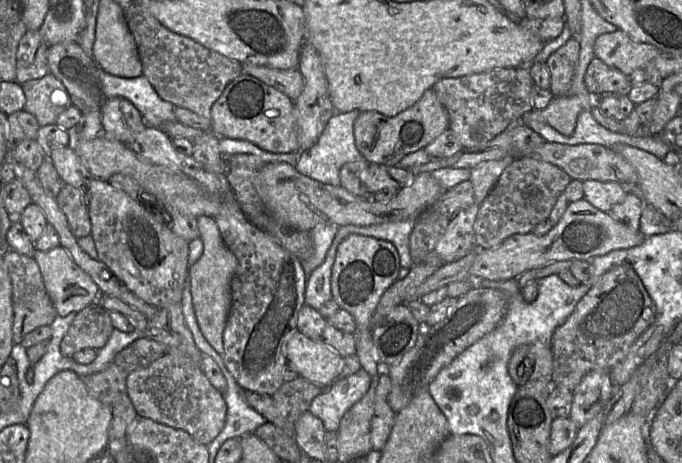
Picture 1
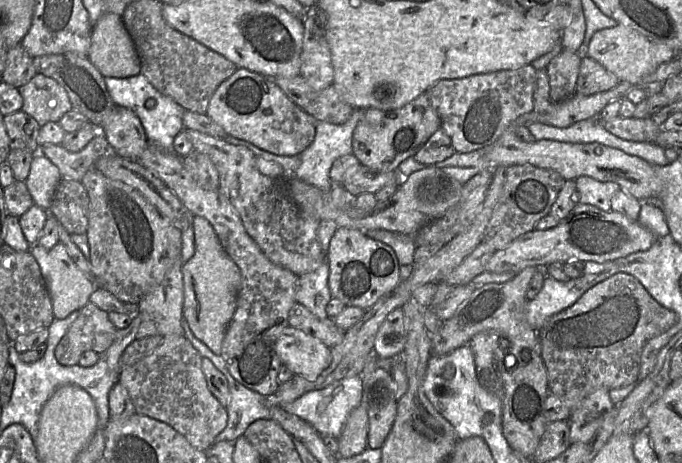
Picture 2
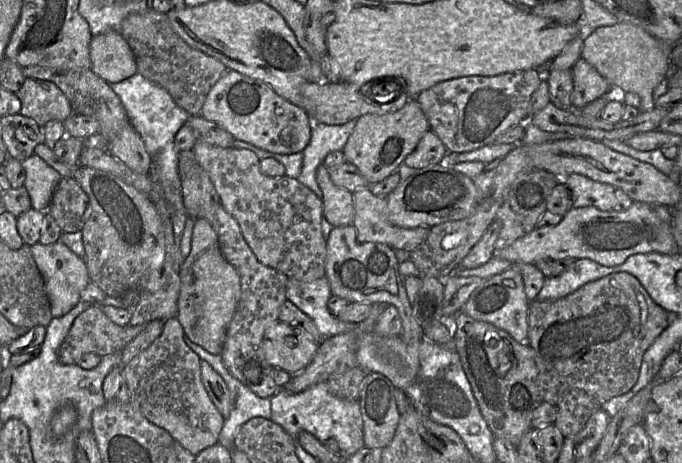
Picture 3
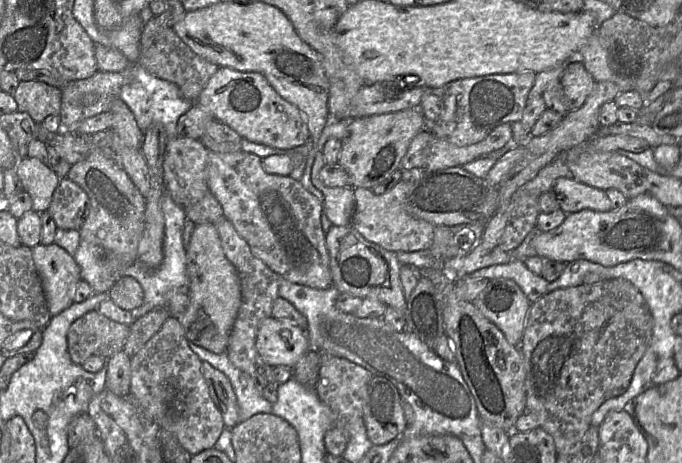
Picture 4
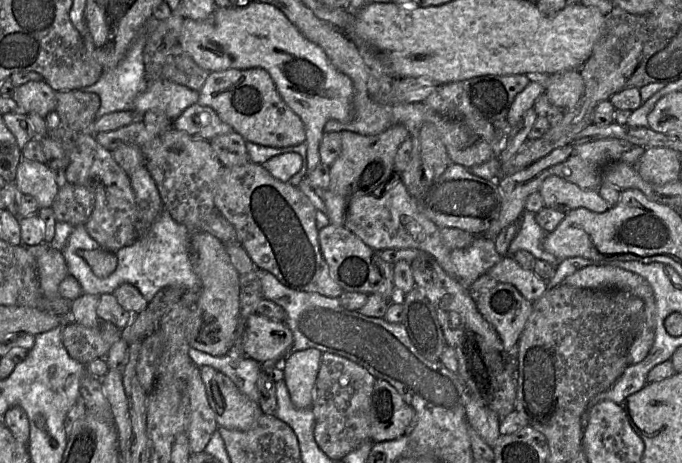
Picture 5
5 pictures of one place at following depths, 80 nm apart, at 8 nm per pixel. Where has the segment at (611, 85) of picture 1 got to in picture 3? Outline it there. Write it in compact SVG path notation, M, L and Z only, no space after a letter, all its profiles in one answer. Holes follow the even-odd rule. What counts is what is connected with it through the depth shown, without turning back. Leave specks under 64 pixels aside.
M580 58L571 68L573 76L573 93L571 96L572 109L582 109L595 99L615 94L611 91L609 82L601 76L595 67Z

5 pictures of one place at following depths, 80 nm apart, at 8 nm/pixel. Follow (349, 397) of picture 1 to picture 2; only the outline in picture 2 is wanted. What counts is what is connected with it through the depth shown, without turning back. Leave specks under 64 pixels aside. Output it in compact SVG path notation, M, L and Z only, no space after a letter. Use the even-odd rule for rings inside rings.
M356 375L335 381L323 389L307 392L281 408L309 423L322 437L330 436L337 439L341 435L351 411L362 402L362 395L363 381L360 375Z

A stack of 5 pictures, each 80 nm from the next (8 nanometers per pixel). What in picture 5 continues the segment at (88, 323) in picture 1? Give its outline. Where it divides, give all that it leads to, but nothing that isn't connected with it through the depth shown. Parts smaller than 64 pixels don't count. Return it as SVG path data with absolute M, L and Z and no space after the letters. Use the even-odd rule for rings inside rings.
M104 320L92 328L68 323L62 332L62 342L72 359L87 365L95 359L105 359L113 344L122 338L121 330Z

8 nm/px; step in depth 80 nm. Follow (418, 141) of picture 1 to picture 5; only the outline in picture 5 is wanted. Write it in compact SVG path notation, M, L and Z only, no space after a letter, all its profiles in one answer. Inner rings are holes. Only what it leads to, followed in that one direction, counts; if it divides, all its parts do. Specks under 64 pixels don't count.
M400 124L376 135L361 135L347 130L339 133L342 139L342 150L338 158L330 165L328 190L347 199L372 194L373 190L394 171L396 152L402 142L409 137L407 128Z

